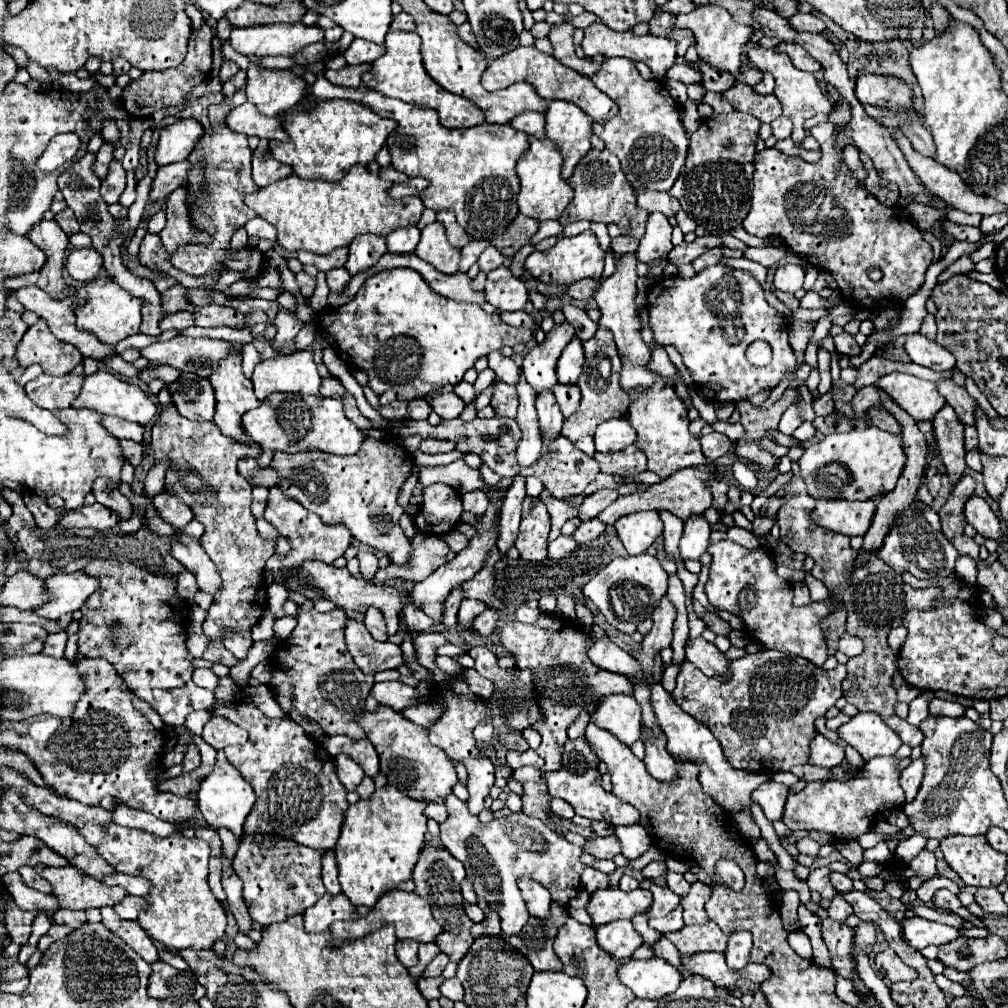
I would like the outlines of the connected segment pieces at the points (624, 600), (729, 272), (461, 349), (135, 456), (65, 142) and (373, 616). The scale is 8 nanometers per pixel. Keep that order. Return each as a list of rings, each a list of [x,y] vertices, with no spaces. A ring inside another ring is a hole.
[[[650,554],[614,558],[602,572],[598,572],[586,586],[584,596],[590,598],[598,610],[604,614],[608,624],[624,634],[636,632],[638,624],[652,616],[660,598],[668,590],[668,574],[660,562]]]
[[[716,264],[710,266],[692,278],[660,278],[648,292],[648,312],[650,326],[654,332],[654,342],[660,346],[674,346],[684,360],[694,384],[704,392],[704,396],[712,402],[738,402],[756,392],[762,392],[770,386],[776,386],[788,368],[796,366],[794,352],[788,344],[788,322],[780,318],[780,314],[766,302],[764,290],[756,282],[750,272],[732,270],[730,266]],[[754,340],[766,340],[772,346],[772,362],[770,366],[758,368],[748,364],[746,348]]]
[[[408,268],[384,270],[366,280],[358,290],[356,298],[340,308],[324,308],[318,314],[318,328],[334,338],[334,350],[338,356],[368,374],[368,386],[380,396],[386,390],[394,390],[398,400],[416,400],[426,398],[426,394],[446,386],[458,384],[466,370],[474,366],[474,362],[482,356],[488,356],[492,350],[500,350],[504,346],[514,346],[520,342],[528,342],[532,332],[528,328],[512,328],[498,314],[486,314],[476,304],[454,302],[442,298],[432,292],[430,286],[422,280],[422,276]]]
[[[122,440],[120,446],[122,446],[124,458],[126,458],[132,466],[138,466],[138,464],[142,462],[142,452],[144,452],[144,450],[142,450],[142,444],[130,442],[130,440]]]
[[[58,134],[46,148],[46,152],[38,158],[38,168],[44,172],[52,172],[60,168],[62,164],[74,160],[78,148],[78,136],[76,134]]]
[[[368,608],[366,618],[364,618],[364,624],[366,624],[366,628],[368,628],[368,632],[372,634],[374,640],[380,640],[380,642],[386,642],[386,640],[388,640],[386,622],[384,622],[384,616],[382,616],[380,610]]]

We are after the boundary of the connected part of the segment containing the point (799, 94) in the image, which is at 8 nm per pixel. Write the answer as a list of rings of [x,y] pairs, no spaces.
[[[756,46],[756,48],[750,48],[750,50],[748,50],[748,58],[750,58],[750,62],[752,62],[758,70],[770,72],[770,74],[776,78],[774,94],[778,96],[778,100],[780,100],[780,104],[782,104],[782,108],[784,108],[784,116],[788,116],[788,118],[794,122],[792,138],[794,138],[796,144],[800,144],[800,142],[804,140],[804,136],[806,136],[804,122],[806,122],[808,118],[812,118],[814,114],[818,114],[818,112],[830,114],[832,108],[834,108],[834,102],[828,100],[828,98],[822,94],[822,90],[820,90],[816,78],[814,78],[810,72],[798,70],[798,68],[792,64],[792,60],[790,60],[784,52],[778,52],[778,50],[774,50],[774,48]]]

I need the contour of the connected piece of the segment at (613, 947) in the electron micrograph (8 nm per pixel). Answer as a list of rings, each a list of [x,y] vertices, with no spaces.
[[[616,920],[596,928],[596,938],[600,948],[618,960],[628,960],[644,942],[630,920]]]

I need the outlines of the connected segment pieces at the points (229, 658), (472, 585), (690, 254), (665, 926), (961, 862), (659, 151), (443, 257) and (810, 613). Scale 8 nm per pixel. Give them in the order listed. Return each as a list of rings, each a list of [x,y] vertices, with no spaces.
[[[210,640],[208,648],[206,648],[206,652],[204,652],[204,658],[210,660],[210,662],[220,662],[220,664],[224,664],[224,666],[228,666],[228,668],[236,666],[236,662],[238,662],[238,660],[222,646],[220,640]]]
[[[497,548],[490,552],[490,560],[486,560],[486,566],[482,566],[482,570],[470,578],[470,582],[462,584],[462,594],[464,598],[474,598],[474,600],[482,600],[486,606],[490,608],[500,608],[504,610],[504,602],[496,596],[496,578],[494,578],[494,564],[500,560],[500,553]]]
[[[706,234],[702,238],[696,238],[694,242],[686,244],[682,242],[680,246],[674,246],[672,252],[668,254],[668,262],[674,264],[674,266],[682,266],[682,264],[690,264],[694,262],[700,254],[704,254],[708,248],[714,248],[714,246],[720,246],[720,238],[718,236],[712,236],[712,234]]]
[[[674,908],[668,916],[664,918],[652,918],[650,920],[650,928],[654,928],[656,932],[660,934],[666,934],[666,932],[678,932],[684,928],[684,922],[682,922],[682,908]]]
[[[946,836],[940,850],[968,886],[998,886],[1006,878],[1006,854],[996,852],[984,836]]]
[[[610,58],[602,62],[602,70],[592,76],[592,82],[620,108],[618,114],[604,124],[594,124],[594,134],[600,136],[606,148],[618,156],[622,172],[636,192],[668,192],[684,166],[690,146],[690,138],[680,120],[678,102],[668,94],[664,82],[644,80],[634,62],[626,58]]]
[[[434,222],[428,224],[422,230],[420,236],[420,244],[414,250],[418,258],[426,260],[428,264],[432,264],[438,272],[444,274],[454,274],[458,270],[458,262],[460,262],[460,252],[456,248],[450,246],[450,242],[446,240],[446,232],[442,228],[442,224]]]
[[[732,540],[712,542],[708,546],[712,556],[710,580],[706,584],[708,600],[718,610],[728,610],[740,616],[754,638],[770,650],[790,652],[802,656],[816,666],[822,666],[828,658],[820,618],[830,614],[830,604],[816,602],[804,608],[792,604],[792,584],[776,574],[772,568],[772,554],[766,548],[748,550]]]

